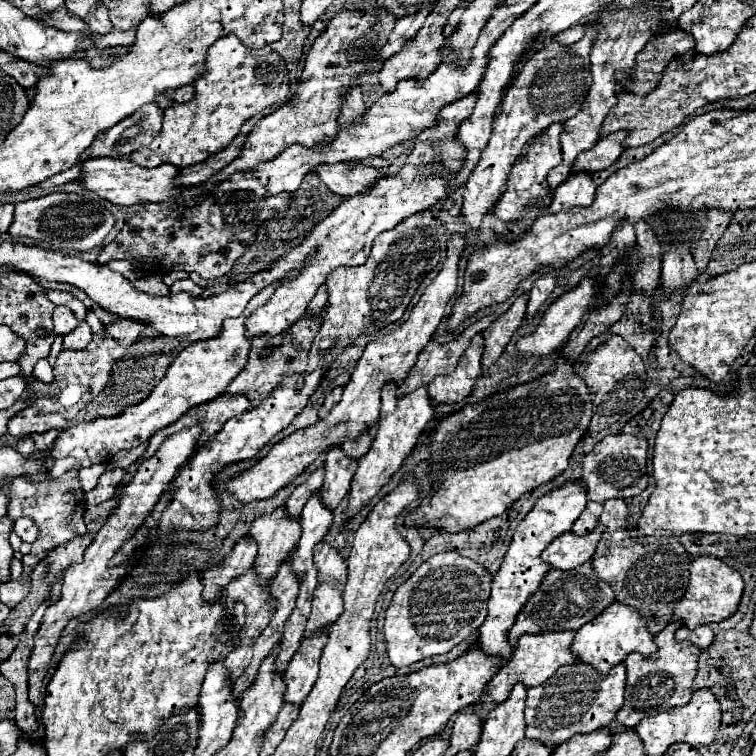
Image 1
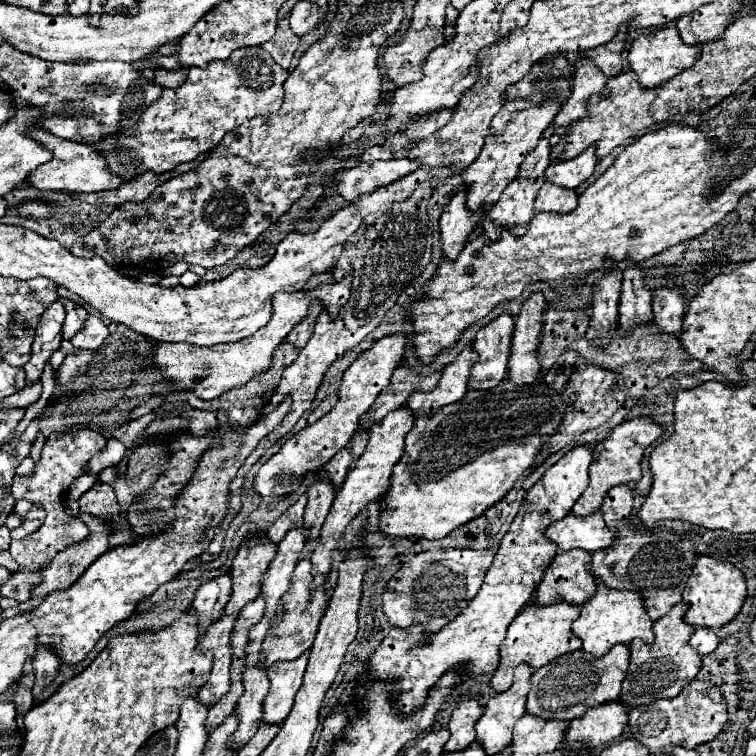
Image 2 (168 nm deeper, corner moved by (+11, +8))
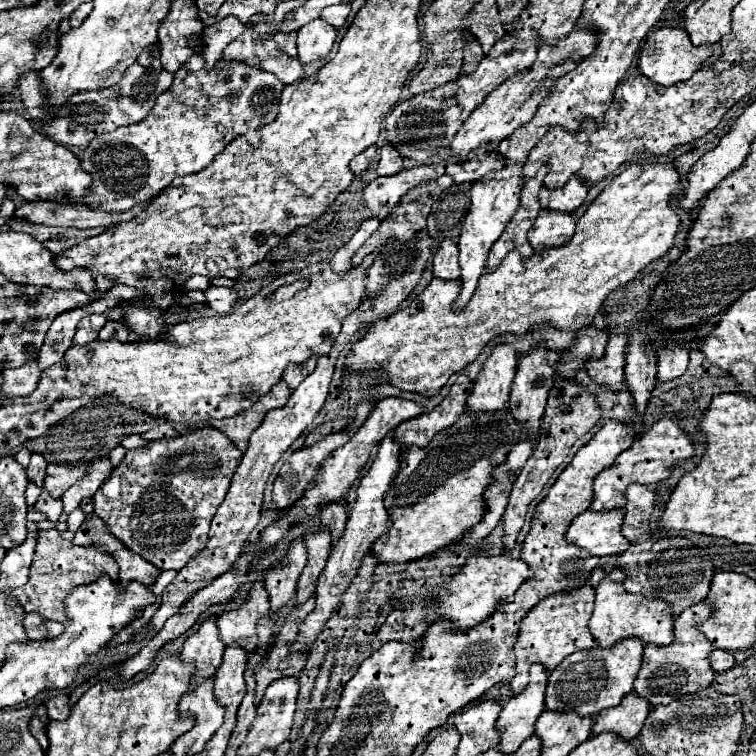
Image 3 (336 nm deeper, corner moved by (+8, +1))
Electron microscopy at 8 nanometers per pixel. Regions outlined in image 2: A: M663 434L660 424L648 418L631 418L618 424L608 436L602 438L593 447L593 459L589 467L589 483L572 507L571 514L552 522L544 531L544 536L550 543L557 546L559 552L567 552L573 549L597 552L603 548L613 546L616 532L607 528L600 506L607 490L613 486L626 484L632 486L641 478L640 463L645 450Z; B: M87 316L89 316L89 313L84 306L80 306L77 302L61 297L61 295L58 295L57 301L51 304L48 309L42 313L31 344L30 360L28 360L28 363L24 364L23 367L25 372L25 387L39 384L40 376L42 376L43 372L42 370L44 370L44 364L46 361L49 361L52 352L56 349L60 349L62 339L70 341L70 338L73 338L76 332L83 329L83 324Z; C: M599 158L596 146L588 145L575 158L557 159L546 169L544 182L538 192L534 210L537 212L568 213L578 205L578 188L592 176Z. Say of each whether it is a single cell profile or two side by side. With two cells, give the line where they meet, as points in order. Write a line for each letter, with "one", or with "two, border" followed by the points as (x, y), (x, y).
A: two, border (598, 511), (596, 510), (584, 517), (577, 517), (571, 513)
B: two, border (56, 301), (59, 301), (64, 307), (61, 334), (63, 338)
C: two, border (547, 182), (551, 181), (574, 189)

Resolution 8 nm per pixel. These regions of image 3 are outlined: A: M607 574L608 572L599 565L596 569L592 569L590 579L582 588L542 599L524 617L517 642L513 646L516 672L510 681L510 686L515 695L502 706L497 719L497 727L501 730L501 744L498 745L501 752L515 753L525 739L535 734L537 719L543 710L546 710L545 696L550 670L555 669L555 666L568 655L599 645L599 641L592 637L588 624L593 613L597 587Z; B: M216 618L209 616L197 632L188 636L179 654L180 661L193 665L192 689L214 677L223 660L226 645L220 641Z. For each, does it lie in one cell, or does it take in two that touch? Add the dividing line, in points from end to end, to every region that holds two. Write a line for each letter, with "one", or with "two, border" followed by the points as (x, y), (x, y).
A: two, border (549, 670), (539, 662), (535, 662), (528, 669), (528, 682), (515, 694)
B: one

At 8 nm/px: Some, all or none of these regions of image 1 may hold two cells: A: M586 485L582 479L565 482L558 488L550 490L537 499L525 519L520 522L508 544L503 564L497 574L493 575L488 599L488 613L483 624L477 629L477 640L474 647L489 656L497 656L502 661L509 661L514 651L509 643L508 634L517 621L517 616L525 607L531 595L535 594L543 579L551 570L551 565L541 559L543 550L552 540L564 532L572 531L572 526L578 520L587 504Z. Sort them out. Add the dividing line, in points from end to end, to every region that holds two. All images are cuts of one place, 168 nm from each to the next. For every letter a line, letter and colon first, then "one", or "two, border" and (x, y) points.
A: one

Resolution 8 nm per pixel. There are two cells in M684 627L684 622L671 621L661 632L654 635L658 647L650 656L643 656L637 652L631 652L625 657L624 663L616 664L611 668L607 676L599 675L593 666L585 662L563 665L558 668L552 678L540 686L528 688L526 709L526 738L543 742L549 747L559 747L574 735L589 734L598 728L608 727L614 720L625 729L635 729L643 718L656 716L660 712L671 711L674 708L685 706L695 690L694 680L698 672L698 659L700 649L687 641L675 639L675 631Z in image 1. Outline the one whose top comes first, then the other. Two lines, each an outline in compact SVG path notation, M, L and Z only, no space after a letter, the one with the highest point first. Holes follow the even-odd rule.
M671 621L665 629L654 635L658 650L650 656L631 652L625 657L625 703L615 718L617 724L624 726L625 729L635 729L643 718L685 706L686 702L691 700L691 695L695 690L694 680L698 672L700 649L691 642L675 639L675 631L679 627L684 627L684 622Z
M585 662L563 665L546 683L528 688L524 712L525 737L556 748L574 735L587 735L598 728L608 727L625 703L625 687L624 663L613 666L607 676L599 675Z

